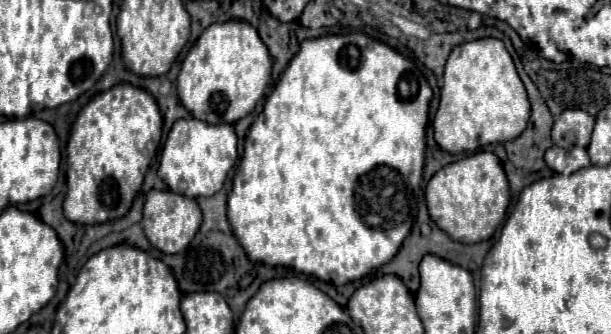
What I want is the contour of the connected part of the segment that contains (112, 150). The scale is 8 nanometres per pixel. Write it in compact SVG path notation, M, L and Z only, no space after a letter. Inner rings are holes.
M130 83L98 93L76 117L68 141L68 193L64 215L74 223L106 223L122 217L154 159L162 139L162 113L156 99Z

